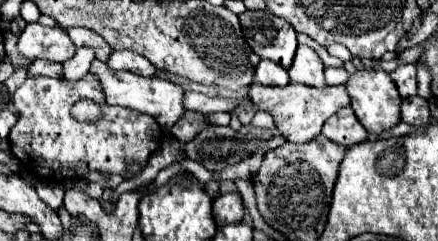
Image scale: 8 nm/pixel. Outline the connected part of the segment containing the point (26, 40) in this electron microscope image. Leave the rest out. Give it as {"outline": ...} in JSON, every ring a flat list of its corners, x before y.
{"outline":[[38,22,26,24,17,43,18,52,30,62,46,58,52,62,66,62,74,56,76,46,62,28,48,28]]}

